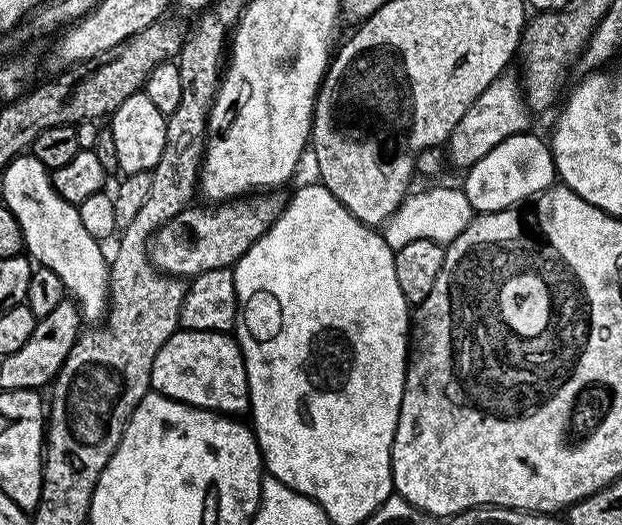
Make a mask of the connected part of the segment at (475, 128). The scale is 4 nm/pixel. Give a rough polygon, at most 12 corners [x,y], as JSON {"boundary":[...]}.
{"boundary":[[503,74],[472,102],[448,141],[468,170],[531,127],[519,77]]}

